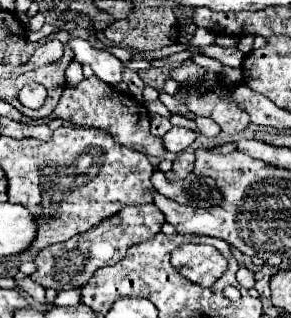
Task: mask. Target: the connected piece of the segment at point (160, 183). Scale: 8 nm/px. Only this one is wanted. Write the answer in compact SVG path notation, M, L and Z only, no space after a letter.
M164 159L159 163L155 174L151 176L151 184L155 186L155 190L159 194L163 194L163 196L167 196L179 204L193 206L193 208L211 208L223 200L221 190L217 188L215 180L209 176L201 176L201 174L191 172L183 180L167 182L163 172L168 172L172 166L171 161Z

